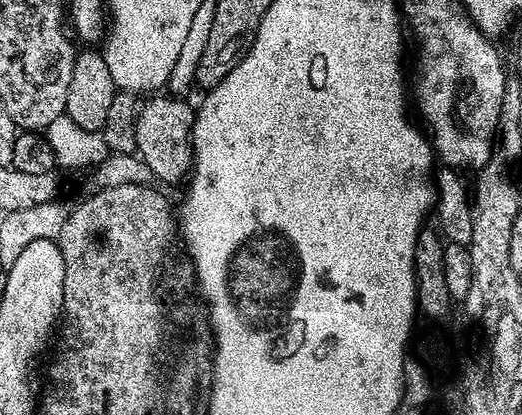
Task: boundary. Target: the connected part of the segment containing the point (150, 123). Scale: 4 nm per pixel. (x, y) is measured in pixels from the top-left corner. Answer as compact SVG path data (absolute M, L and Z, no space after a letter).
M151 95L144 101L147 102L138 106L135 115L136 154L151 169L158 182L175 183L186 176L191 165L190 136L196 110L190 109L186 100L170 95Z

